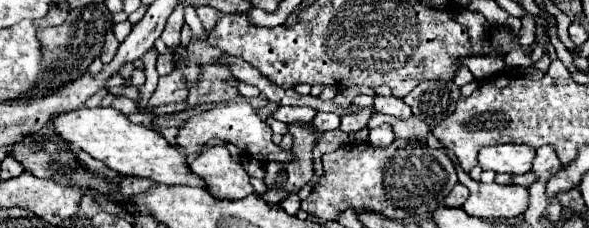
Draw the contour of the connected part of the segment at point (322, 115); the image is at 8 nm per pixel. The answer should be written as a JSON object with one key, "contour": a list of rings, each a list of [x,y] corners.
{"contour":[[[317,112],[317,116],[313,118],[313,124],[317,130],[337,130],[339,128],[339,116],[331,114],[331,112]]]}

